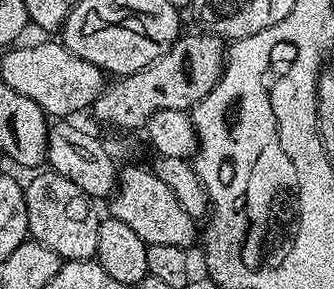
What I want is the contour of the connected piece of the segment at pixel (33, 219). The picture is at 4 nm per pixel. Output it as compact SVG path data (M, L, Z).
M39 171L34 174L31 182L26 182L23 198L25 199L25 211L27 212L27 231L30 240L41 243L49 247L63 261L89 261L95 257L97 251L97 231L101 220L100 214L95 214L92 198L77 187L70 179L65 179L65 175L54 171Z

